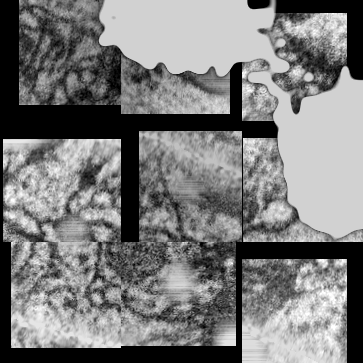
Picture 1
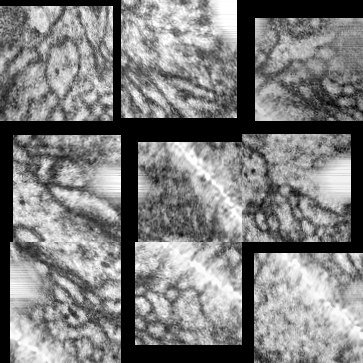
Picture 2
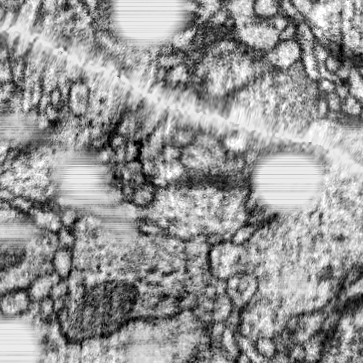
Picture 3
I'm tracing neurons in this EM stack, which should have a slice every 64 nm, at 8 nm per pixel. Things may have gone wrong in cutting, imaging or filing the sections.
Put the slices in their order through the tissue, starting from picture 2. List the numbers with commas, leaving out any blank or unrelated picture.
2, 3, 1

